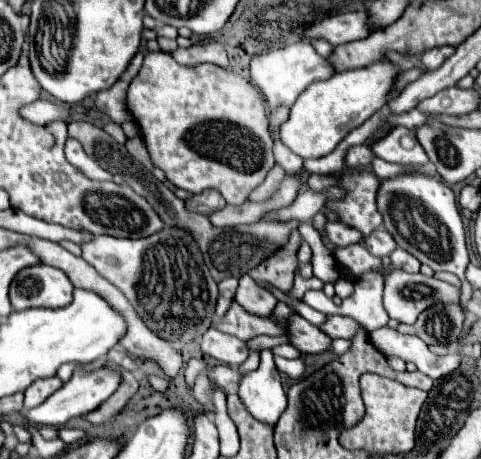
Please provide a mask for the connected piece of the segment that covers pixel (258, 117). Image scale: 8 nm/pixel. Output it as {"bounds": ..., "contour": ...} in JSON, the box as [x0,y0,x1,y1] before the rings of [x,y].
{"bounds":[128,53,274,205],"contour":[[[146,53],[142,69],[128,89],[128,109],[142,131],[152,161],[166,173],[170,183],[194,195],[204,189],[218,189],[226,203],[240,205],[274,167],[264,97],[234,71],[210,63],[190,69],[178,65],[170,53]]]}

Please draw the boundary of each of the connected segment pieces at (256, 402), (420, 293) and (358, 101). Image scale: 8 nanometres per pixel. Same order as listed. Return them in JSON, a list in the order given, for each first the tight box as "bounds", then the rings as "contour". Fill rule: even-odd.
[{"bounds":[238,351,286,425],"contour":[[[272,351],[260,353],[260,365],[242,377],[238,395],[246,409],[260,421],[274,425],[286,409],[286,393],[282,389],[280,373],[272,361]]]},{"bounds":[384,269,460,323],"contour":[[[394,269],[390,277],[384,283],[384,307],[392,319],[398,319],[400,323],[414,323],[416,317],[432,307],[432,303],[458,303],[460,301],[460,289],[452,283],[440,281],[436,277],[426,277],[422,273],[406,273],[400,269]]]},{"bounds":[280,61,396,159],"contour":[[[390,61],[372,63],[370,67],[334,73],[326,81],[312,83],[300,99],[290,107],[288,119],[280,125],[280,141],[302,159],[324,157],[348,135],[348,129],[360,127],[372,113],[376,113],[388,99],[396,79],[396,65]],[[392,71],[392,81],[390,81]]]}]

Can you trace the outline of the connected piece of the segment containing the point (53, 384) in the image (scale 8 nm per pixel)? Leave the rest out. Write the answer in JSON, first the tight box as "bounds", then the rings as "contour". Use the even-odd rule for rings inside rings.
{"bounds":[24,377,62,409],"contour":[[[48,377],[48,379],[38,379],[34,381],[28,389],[26,389],[26,399],[24,399],[24,409],[32,409],[40,403],[44,403],[44,399],[48,399],[48,395],[52,395],[54,391],[58,391],[62,387],[62,381],[58,377]]]}

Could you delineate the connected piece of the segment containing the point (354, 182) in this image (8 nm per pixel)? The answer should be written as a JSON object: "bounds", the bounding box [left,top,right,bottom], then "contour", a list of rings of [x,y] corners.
{"bounds":[306,171,382,237],"contour":[[[348,171],[344,173],[342,177],[334,177],[334,175],[320,175],[320,173],[310,173],[308,179],[306,179],[306,185],[308,189],[316,191],[316,193],[326,193],[328,187],[336,185],[340,189],[344,189],[344,197],[342,199],[326,199],[324,207],[332,213],[338,215],[338,221],[342,221],[344,225],[348,227],[354,227],[358,229],[364,237],[370,235],[380,223],[382,223],[382,217],[376,209],[376,191],[378,191],[378,177],[372,173],[372,171]]]}

